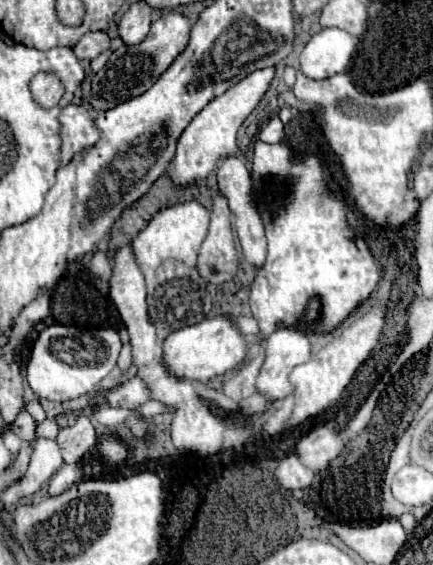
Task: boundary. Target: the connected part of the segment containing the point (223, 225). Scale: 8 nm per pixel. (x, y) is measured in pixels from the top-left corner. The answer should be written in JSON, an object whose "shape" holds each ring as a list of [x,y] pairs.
{"shape":[[[223,194],[213,198],[209,232],[199,250],[199,274],[211,284],[223,284],[237,274],[237,250],[231,234],[231,210]]]}

